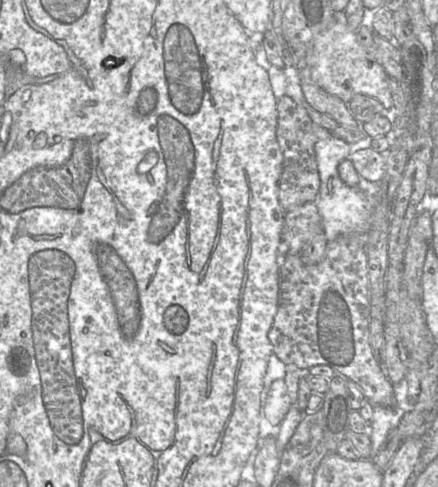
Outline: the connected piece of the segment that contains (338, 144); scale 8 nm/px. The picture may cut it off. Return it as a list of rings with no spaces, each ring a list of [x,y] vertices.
[[[314,122],[313,127],[318,139],[315,144],[315,156],[320,176],[320,188],[315,203],[322,217],[326,239],[332,241],[341,235],[366,233],[377,203],[377,193],[366,193],[358,185],[348,186],[342,181],[338,166],[341,161],[349,158],[353,146]]]

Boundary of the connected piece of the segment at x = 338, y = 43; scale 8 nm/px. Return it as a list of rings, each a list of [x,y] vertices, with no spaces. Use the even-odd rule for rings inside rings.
[[[334,20],[315,40],[315,64],[312,66],[313,80],[326,92],[337,96],[346,104],[356,94],[364,94],[376,98],[385,109],[394,106],[389,87],[389,76],[384,67],[371,61],[365,49],[357,40],[355,33],[347,25]]]

